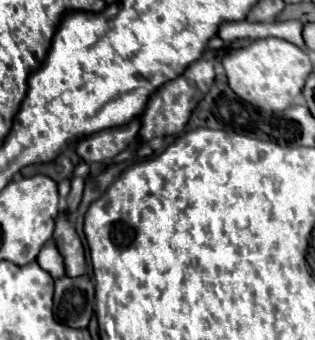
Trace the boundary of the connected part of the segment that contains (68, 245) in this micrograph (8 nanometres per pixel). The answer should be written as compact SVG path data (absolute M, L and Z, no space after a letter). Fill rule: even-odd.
M60 213L58 219L56 219L52 241L56 243L60 255L64 257L66 277L80 277L80 275L84 275L84 271L86 271L84 247L82 247L78 235L76 235L72 223L68 221L68 217L64 213Z

